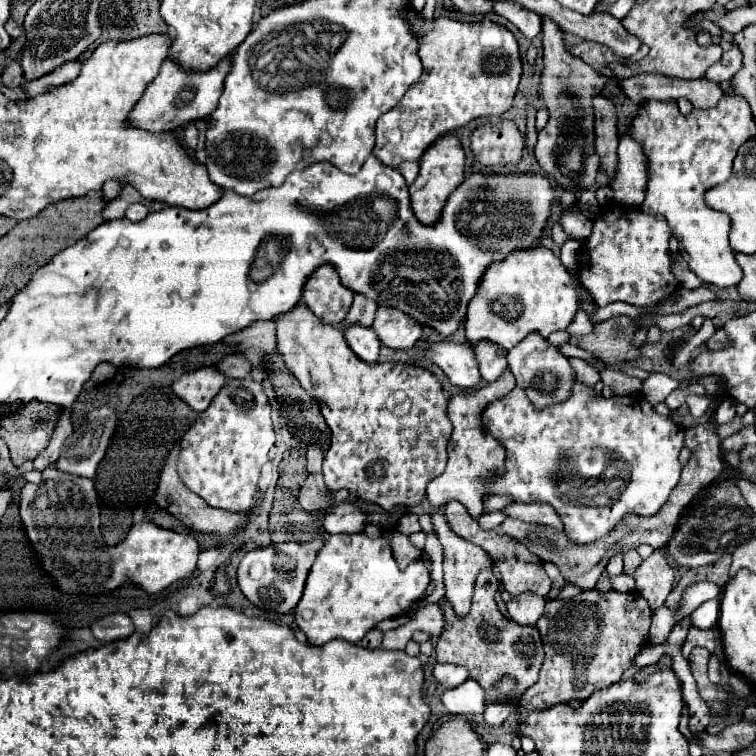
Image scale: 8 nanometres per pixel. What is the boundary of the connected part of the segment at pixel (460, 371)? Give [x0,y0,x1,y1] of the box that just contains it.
[421,340,481,388]

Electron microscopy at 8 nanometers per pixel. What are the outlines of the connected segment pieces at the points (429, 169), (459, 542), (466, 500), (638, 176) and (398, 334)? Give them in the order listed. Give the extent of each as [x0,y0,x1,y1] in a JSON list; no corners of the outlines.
[[409,136,465,226],[433,512,493,618],[427,370,515,518],[609,132,645,208],[373,306,423,348]]

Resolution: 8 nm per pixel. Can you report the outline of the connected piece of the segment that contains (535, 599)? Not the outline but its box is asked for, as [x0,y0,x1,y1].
[507,594,545,626]

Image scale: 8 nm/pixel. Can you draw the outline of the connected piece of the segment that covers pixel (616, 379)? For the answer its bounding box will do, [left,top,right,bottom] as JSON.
[599,366,643,394]

